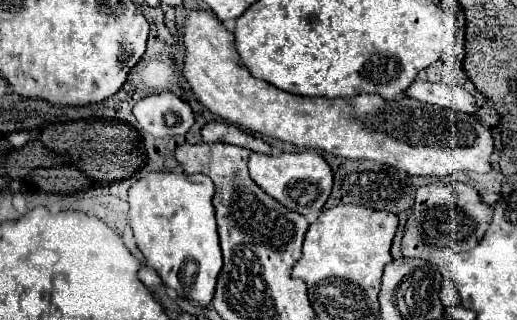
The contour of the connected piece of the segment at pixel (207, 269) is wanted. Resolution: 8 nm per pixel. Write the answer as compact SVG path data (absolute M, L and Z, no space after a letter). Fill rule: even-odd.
M149 172L145 178L137 180L129 188L129 220L133 228L135 242L143 256L147 258L147 266L155 268L163 278L163 284L173 288L179 296L189 298L193 302L209 304L213 298L213 288L217 274L221 270L221 248L219 234L215 224L215 184L209 176L203 174L175 174L175 172Z

